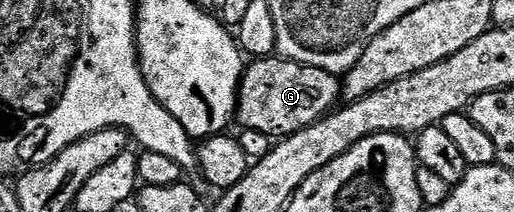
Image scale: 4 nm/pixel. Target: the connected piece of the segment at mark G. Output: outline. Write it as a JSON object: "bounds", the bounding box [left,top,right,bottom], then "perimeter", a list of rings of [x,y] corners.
{"bounds":[236,57,343,141],"perimeter":[[[258,57],[254,63],[242,72],[242,81],[238,84],[238,110],[236,112],[236,123],[242,129],[256,129],[260,133],[281,141],[287,135],[294,135],[300,129],[310,127],[317,119],[322,119],[331,111],[335,110],[342,94],[343,84],[339,76],[330,71],[305,67],[291,59],[281,57]]]}

